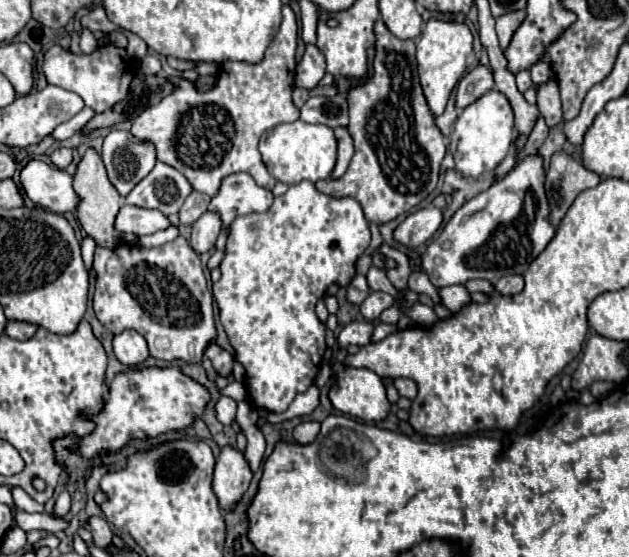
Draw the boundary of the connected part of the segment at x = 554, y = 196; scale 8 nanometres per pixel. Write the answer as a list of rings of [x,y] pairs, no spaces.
[[[564,151],[552,155],[550,167],[546,171],[546,195],[550,201],[550,221],[558,225],[574,199],[600,183],[600,177],[588,171],[580,161],[570,157]]]

